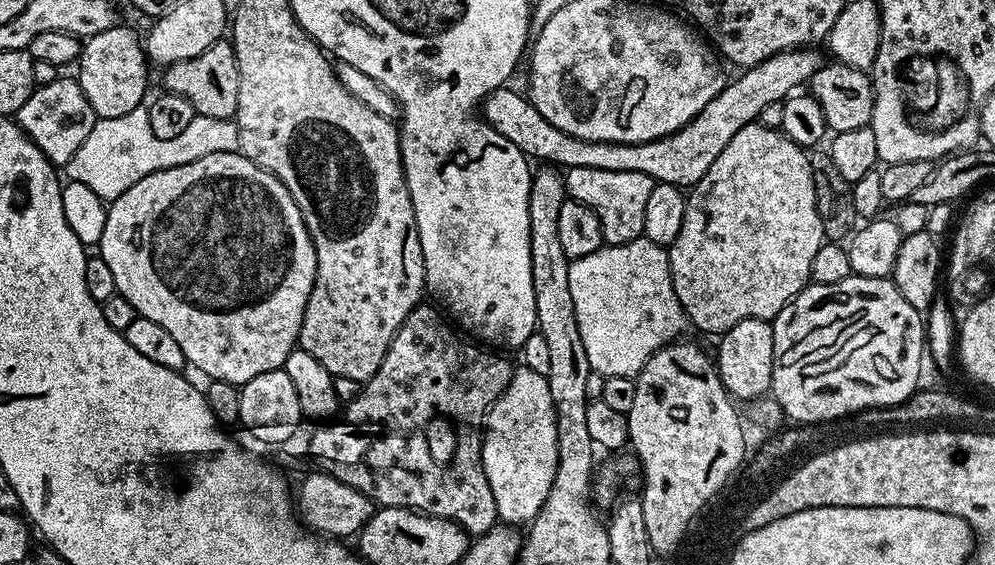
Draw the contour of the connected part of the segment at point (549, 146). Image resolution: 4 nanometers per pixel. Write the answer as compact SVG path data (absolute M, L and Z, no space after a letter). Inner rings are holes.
M812 46L788 48L785 52L779 52L766 58L761 64L755 64L752 68L741 71L739 73L741 76L733 84L732 81L725 83L722 91L710 102L706 102L706 106L702 106L702 110L689 124L682 126L674 134L641 144L594 142L593 140L574 138L570 134L558 130L558 126L550 126L550 122L546 122L546 118L542 118L542 114L538 114L538 110L527 95L523 91L515 92L512 86L496 88L489 94L482 105L482 116L488 121L491 128L498 130L498 134L502 134L502 138L510 138L510 142L514 142L514 146L518 146L518 150L522 150L525 156L533 161L544 160L540 162L548 166L559 166L564 170L589 168L590 170L637 172L638 174L646 174L657 184L672 184L678 189L688 190L703 178L706 170L710 170L710 166L714 166L714 158L718 158L718 154L722 154L722 150L726 150L726 142L730 142L730 138L734 138L734 134L738 134L738 130L742 130L742 126L753 123L762 114L762 110L766 110L772 103L783 101L797 90L803 89L800 88L803 84L805 87L811 81L812 75L822 66L822 59L820 60L816 51L817 49Z

